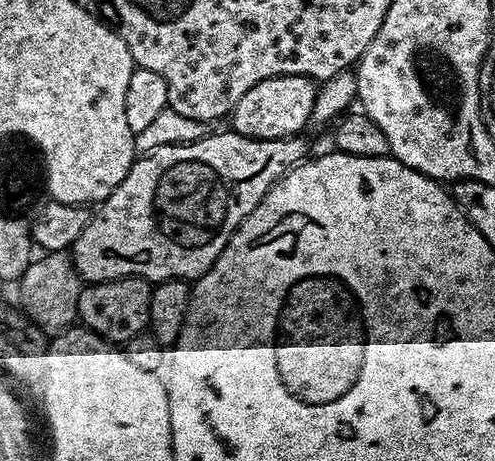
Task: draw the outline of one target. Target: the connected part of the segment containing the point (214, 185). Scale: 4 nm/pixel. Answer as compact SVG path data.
M233 131L213 133L187 145L156 147L135 160L128 175L124 175L121 183L93 210L95 213L89 214L84 231L74 240L74 270L83 282L143 277L145 281L157 283L203 277L224 251L230 236L238 230L238 224L285 173L307 156L302 135L252 139Z

